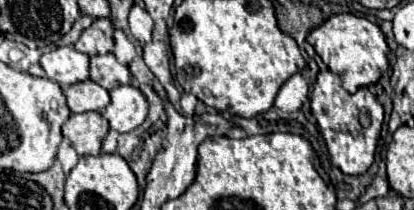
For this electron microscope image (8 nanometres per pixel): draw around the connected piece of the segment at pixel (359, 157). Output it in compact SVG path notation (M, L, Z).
M321 71L313 85L311 113L317 119L317 127L327 143L331 163L347 175L363 175L373 163L383 125L383 107L377 97L367 87L359 87L357 93L347 93L341 87L339 75Z

